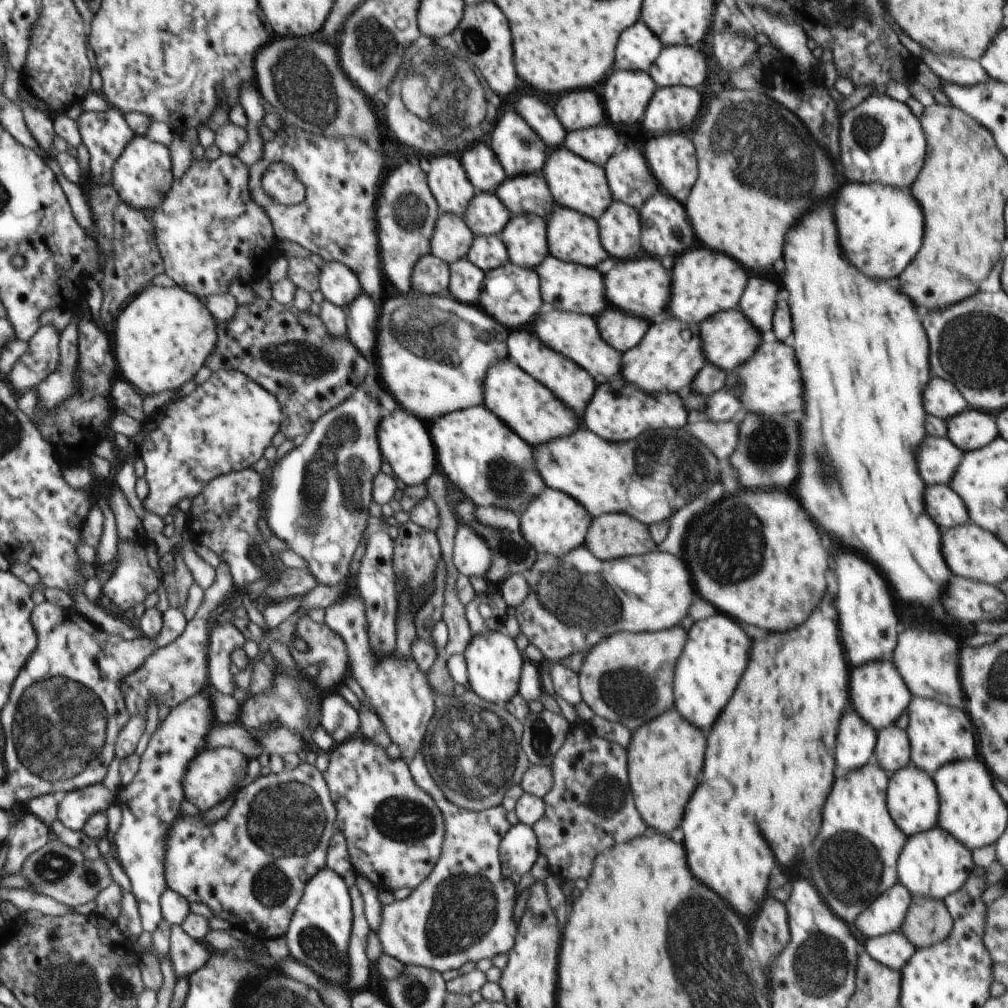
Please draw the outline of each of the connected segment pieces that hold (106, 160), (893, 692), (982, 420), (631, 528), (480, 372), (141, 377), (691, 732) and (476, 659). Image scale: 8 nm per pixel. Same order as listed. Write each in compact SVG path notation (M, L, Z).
M113 106L106 112L84 111L76 122L79 125L82 143L84 143L92 158L92 178L97 180L98 186L108 186L112 179L111 170L113 164L123 154L125 147L136 134L129 128L124 114Z
M892 658L886 660L872 660L860 665L854 665L850 674L850 705L860 714L860 718L879 731L890 724L895 724L898 717L910 704L912 694L904 684L902 676L898 674Z
M976 409L964 410L946 420L946 437L963 453L982 448L999 436L994 417Z
M608 513L594 517L586 532L584 545L596 558L605 561L624 556L643 555L656 548L656 544L652 542L652 536L648 534L648 525L626 513Z
M399 293L397 296L385 295L380 310L380 330L376 346L375 364L378 383L384 392L392 394L400 408L418 416L423 422L430 422L438 416L468 409L483 404L483 376L488 367L500 359L507 358L507 342L500 340L500 334L508 334L498 322L479 308L456 301L450 295L426 296L426 294Z
M149 284L127 302L113 325L119 374L149 396L176 390L194 378L217 342L217 322L212 312L203 300L177 285L167 288Z
M674 708L666 710L652 722L632 733L628 752L628 777L637 811L648 826L660 834L670 836L678 827L684 806L692 798L700 782L702 760L706 750L706 736Z
M502 631L474 635L463 651L463 656L467 681L480 698L490 703L506 704L518 694L522 664L526 657L524 652L518 650L513 638Z

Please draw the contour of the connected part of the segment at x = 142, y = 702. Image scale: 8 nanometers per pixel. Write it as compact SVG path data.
M225 561L219 563L215 569L215 582L204 591L204 603L197 610L194 618L188 622L181 637L173 644L154 650L151 656L132 674L124 677L120 682L120 692L124 695L125 706L130 715L144 715L146 717L148 697L156 698L157 704L166 704L170 709L182 704L200 693L207 678L207 653L209 632L216 615L222 610L226 597L232 590L233 579Z

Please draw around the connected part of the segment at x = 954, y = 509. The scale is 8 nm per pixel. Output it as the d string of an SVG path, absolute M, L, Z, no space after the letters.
M949 484L928 486L924 502L926 502L926 512L934 518L934 522L940 528L952 528L970 522L965 502Z

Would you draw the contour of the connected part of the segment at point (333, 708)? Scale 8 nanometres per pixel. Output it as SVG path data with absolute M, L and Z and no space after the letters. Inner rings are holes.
M328 690L321 702L322 728L332 736L335 745L360 735L358 712L337 692Z

